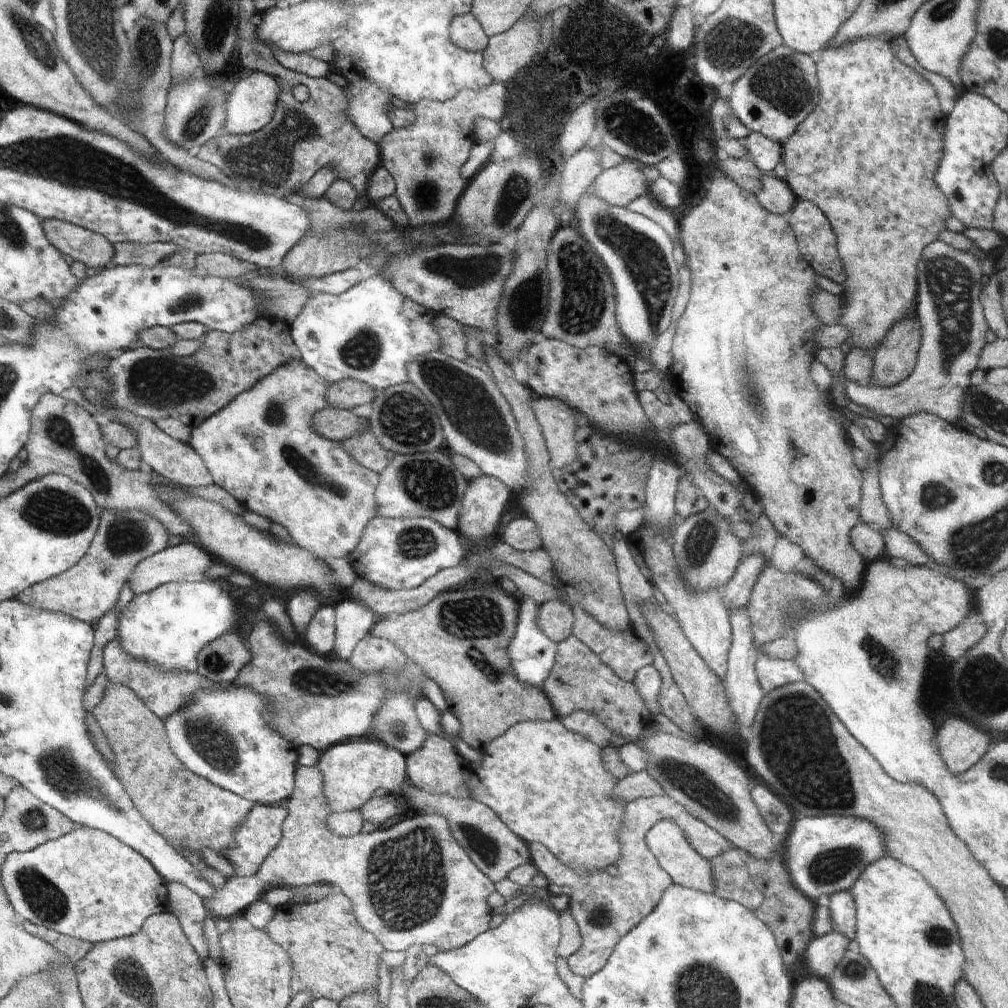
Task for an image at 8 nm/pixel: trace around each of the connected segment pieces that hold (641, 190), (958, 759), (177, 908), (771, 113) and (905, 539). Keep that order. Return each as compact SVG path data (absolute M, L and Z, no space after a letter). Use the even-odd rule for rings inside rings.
M624 159L622 164L604 172L594 180L594 194L604 202L625 207L636 198L648 195L651 182L642 171L642 165L634 160Z
M962 716L946 720L936 731L936 742L938 752L952 774L960 774L974 766L993 743L990 733Z
M167 882L166 890L170 902L170 913L180 922L192 948L203 958L208 955L209 946L204 936L203 922L208 916L203 898L194 894L184 884Z
M783 44L756 60L732 84L732 92L727 98L730 110L746 128L783 144L820 100L815 62L811 55L796 52Z
M892 527L890 530L879 530L882 540L884 540L885 558L900 558L908 562L911 566L926 566L925 564L932 560L924 550L912 541L910 536L904 532Z

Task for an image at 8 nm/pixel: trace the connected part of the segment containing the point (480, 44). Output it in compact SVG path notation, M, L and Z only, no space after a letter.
M470 12L456 16L450 24L450 40L462 50L482 52L487 46L489 36L484 32L478 19Z

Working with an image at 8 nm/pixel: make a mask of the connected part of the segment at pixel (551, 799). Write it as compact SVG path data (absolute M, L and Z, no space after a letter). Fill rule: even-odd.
M558 717L550 720L528 720L522 721L510 726L508 730L494 739L489 746L482 750L482 762L471 771L470 780L468 780L468 788L472 798L480 801L482 804L489 806L501 819L506 823L510 830L514 831L522 840L528 843L540 843L546 846L560 862L564 862L568 868L572 868L578 874L592 874L592 870L605 870L610 864L618 862L620 856L620 842L618 842L618 830L622 824L622 816L626 810L628 802L622 800L614 800L612 790L614 786L618 786L618 778L608 772L602 760L602 748L596 746L592 740L570 732Z

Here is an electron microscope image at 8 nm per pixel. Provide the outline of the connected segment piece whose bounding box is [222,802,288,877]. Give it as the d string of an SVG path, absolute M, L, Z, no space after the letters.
M282 802L277 805L255 804L246 816L244 824L234 832L234 846L226 850L222 856L234 868L235 872L241 877L254 876L266 856L278 846L282 838L282 822L288 814L287 803Z

